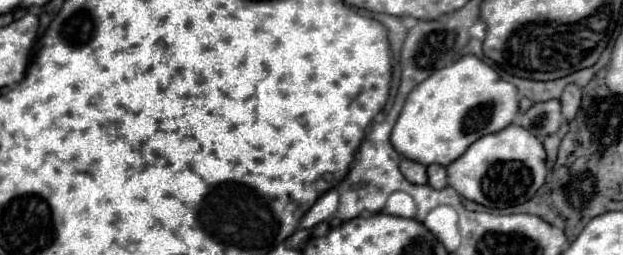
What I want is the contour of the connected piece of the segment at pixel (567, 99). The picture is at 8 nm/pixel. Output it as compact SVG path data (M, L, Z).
M570 84L564 88L560 102L562 102L562 116L566 120L572 120L576 116L578 108L580 108L580 100L582 100L582 88L580 86Z

